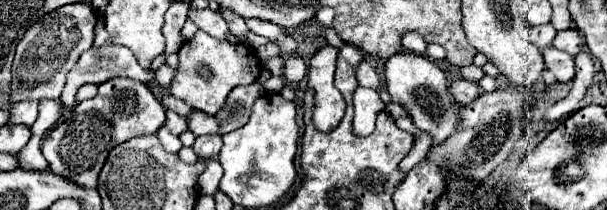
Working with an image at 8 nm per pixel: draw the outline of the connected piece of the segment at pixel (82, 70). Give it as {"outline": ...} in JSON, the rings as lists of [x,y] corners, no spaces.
{"outline":[[[103,45],[103,47],[91,47],[81,55],[73,71],[67,75],[65,89],[61,93],[61,101],[65,103],[65,109],[73,109],[77,89],[85,83],[105,83],[115,77],[129,77],[143,83],[155,81],[155,71],[143,69],[135,55],[121,45]]]}

